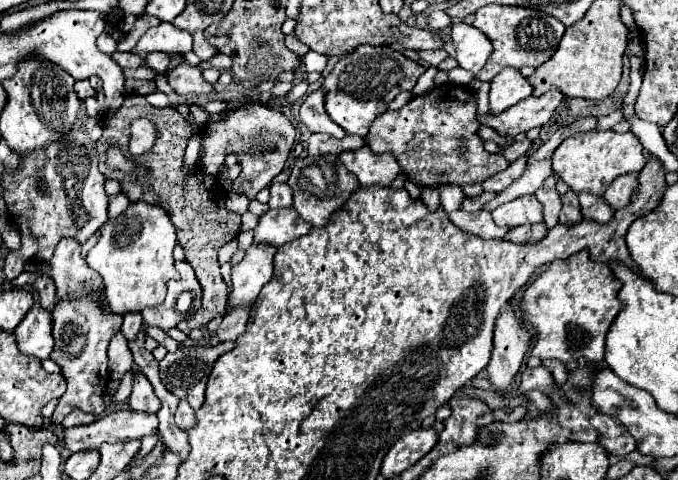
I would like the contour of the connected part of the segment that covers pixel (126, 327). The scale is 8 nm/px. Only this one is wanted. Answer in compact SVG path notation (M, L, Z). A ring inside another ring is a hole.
M125 314L125 316L123 316L121 332L125 334L125 338L127 338L127 340L135 340L137 332L141 330L141 324L143 324L141 314Z

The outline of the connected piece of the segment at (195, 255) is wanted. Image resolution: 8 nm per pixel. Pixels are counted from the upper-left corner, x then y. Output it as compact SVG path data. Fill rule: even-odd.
M121 106L115 112L107 112L103 114L103 136L97 142L97 152L99 152L99 160L101 160L101 172L105 178L113 178L121 184L123 192L127 194L129 202L147 202L147 204L155 204L169 214L175 230L177 230L177 244L185 250L185 258L187 262L193 266L195 276L199 280L199 284L203 286L203 306L201 310L196 312L191 318L183 320L177 326L179 330L189 334L191 330L202 328L203 324L207 324L209 320L221 316L227 310L227 296L229 296L229 288L221 278L219 272L219 260L217 260L217 252L223 244L227 244L229 240L233 240L239 234L239 222L241 216L235 212L225 210L225 198L227 192L225 188L219 184L217 178L207 176L205 172L195 172L193 176L187 176L183 172L183 156L185 156L185 148L189 138L193 136L193 124L189 122L183 114L179 114L175 108L153 108L153 106ZM145 114L149 114L149 120L157 126L157 142L153 144L153 148L137 158L133 158L129 154L129 120L137 120L137 118L145 118ZM111 144L119 144L123 148L123 154L131 160L139 160L143 164L147 164L147 168L151 170L151 174L143 180L117 172L117 170L109 170L105 166L105 148Z

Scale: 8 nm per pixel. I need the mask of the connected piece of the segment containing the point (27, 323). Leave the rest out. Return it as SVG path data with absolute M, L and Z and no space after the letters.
M35 304L29 310L29 314L21 320L21 324L15 328L13 334L23 354L35 356L39 360L45 360L51 356L51 350L53 350L51 312L43 310L39 304Z

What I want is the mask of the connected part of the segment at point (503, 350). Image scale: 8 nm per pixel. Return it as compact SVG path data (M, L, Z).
M513 310L503 312L495 322L493 354L485 372L493 390L503 396L503 390L509 388L515 374L523 364L523 356L529 348L531 334L521 328L517 314Z

